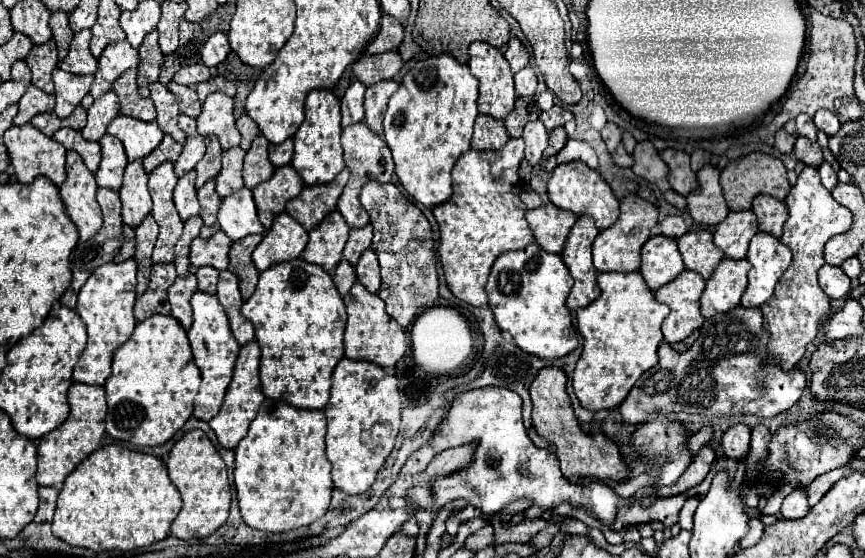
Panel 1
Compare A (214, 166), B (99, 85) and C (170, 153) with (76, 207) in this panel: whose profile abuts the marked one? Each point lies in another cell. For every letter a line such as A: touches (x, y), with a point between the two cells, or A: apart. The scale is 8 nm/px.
A: apart
B: apart
C: apart

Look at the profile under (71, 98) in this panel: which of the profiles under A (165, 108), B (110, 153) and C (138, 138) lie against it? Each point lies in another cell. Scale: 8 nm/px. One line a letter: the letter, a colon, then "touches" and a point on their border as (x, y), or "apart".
A: apart
B: apart
C: apart

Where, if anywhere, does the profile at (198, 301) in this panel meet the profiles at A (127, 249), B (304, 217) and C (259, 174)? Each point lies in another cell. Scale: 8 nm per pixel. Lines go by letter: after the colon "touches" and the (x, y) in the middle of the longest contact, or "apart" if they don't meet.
A: apart
B: apart
C: apart

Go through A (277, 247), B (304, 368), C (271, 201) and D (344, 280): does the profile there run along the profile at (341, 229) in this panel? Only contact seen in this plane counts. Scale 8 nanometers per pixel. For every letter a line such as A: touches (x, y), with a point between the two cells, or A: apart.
A: touches (306, 243)
B: touches (315, 264)
C: apart
D: touches (336, 265)

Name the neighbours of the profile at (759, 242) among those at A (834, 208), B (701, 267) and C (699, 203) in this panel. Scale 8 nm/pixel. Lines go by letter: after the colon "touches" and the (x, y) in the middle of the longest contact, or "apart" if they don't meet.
A: touches (784, 271)
B: apart
C: apart

